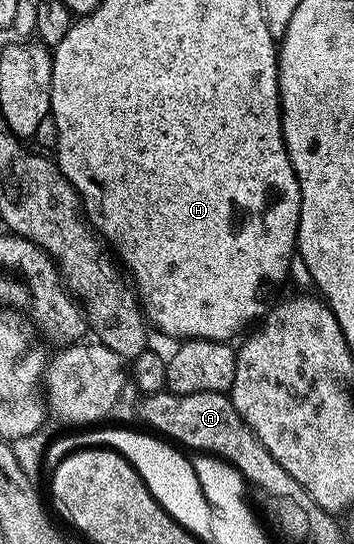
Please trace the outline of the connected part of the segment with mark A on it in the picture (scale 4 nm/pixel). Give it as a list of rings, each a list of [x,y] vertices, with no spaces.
[[[165,390],[140,398],[136,414],[140,421],[148,424],[151,431],[201,453],[209,453],[226,461],[254,489],[264,492],[264,496],[279,501],[280,497],[302,494],[305,489],[280,468],[276,460],[257,438],[243,424],[225,393],[192,393],[175,395]]]

